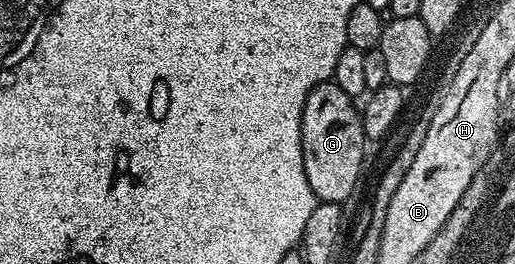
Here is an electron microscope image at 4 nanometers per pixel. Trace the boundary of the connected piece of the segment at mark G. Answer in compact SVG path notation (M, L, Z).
M319 84L310 90L306 98L306 106L302 110L302 154L304 155L304 169L306 182L310 182L310 190L315 194L317 201L326 204L343 205L344 200L352 196L356 183L360 180L360 171L364 168L364 118L357 101L346 94L335 84Z

